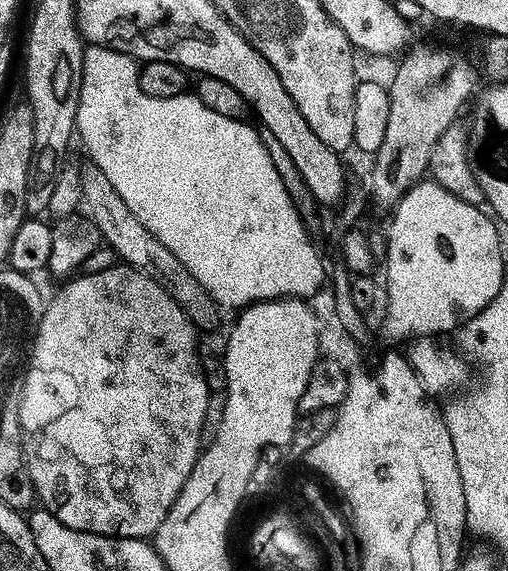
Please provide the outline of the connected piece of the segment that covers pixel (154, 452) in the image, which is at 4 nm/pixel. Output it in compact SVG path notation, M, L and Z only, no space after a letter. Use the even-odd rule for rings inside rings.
M116 266L97 274L79 274L68 279L67 284L55 297L46 301L39 329L35 331L35 343L31 345L27 371L23 378L23 393L19 403L19 421L23 431L23 458L27 462L27 473L35 488L38 503L48 512L73 530L85 530L102 536L120 536L141 540L154 537L155 531L165 522L165 514L177 502L177 494L185 486L199 453L202 420L209 389L199 365L197 329L154 275L147 275L138 268ZM75 422L75 436L63 436L55 430Z

